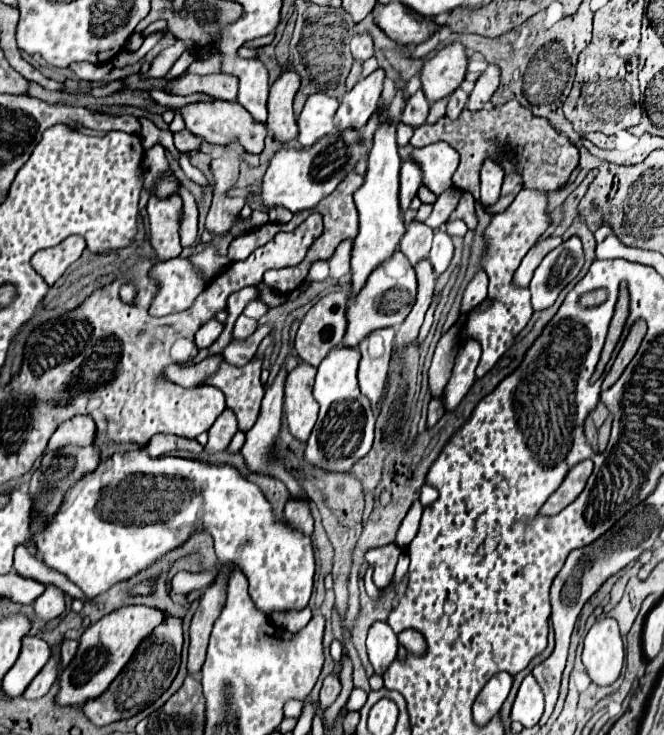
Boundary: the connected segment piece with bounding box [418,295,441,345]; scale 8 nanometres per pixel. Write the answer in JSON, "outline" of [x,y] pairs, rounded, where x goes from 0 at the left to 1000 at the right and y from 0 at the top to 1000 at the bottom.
{"outline":[[[664,401],[652,403],[651,412],[640,427],[639,438],[633,446],[631,457],[630,457],[630,467],[633,467],[633,469],[640,463],[640,460],[645,456],[645,452],[652,441],[654,424],[663,410],[663,405],[664,405]]]}

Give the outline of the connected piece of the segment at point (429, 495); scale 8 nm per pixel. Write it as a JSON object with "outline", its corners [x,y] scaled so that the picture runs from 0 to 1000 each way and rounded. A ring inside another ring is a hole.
{"outline":[[[640,659],[634,665],[631,680],[637,690],[642,690],[657,682],[660,676],[660,668],[657,668],[657,665],[654,665],[652,663]]]}

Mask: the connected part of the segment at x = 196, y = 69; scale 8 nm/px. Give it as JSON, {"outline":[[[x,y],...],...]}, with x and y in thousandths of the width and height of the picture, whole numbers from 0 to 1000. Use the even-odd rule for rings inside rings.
{"outline":[[[324,75],[316,79],[297,79],[285,91],[271,102],[277,105],[280,99],[291,99],[298,102],[312,102],[330,99],[334,90],[334,80],[331,75]]]}

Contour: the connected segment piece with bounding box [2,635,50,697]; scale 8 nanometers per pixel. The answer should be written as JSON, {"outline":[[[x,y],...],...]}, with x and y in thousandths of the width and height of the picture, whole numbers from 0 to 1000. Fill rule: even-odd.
{"outline":[[[39,864],[33,869],[33,886],[21,907],[12,913],[12,918],[3,927],[3,940],[12,948],[27,948],[36,943],[36,937],[45,932],[45,927],[60,916],[60,910],[75,897],[75,880],[66,869]]]}

